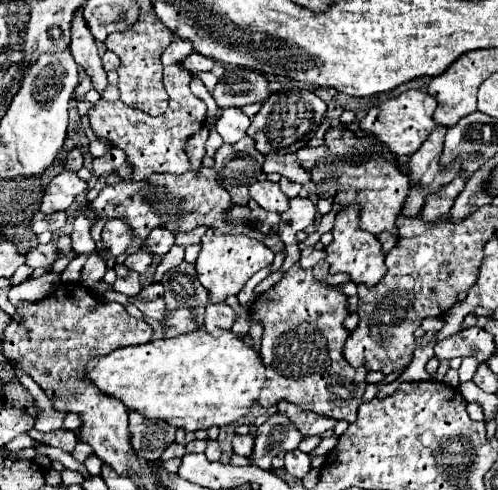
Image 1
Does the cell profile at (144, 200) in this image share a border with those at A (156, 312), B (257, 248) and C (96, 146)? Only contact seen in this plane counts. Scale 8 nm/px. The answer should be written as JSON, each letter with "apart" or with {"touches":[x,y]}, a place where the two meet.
{"A":"apart","B":{"touches":[244,233]},"C":"apart"}

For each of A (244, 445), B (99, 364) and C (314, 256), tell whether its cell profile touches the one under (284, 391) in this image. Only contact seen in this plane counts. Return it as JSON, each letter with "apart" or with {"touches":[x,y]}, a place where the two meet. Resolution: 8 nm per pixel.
{"A":"apart","B":{"touches":[260,358]},"C":{"touches":[303,267]}}

